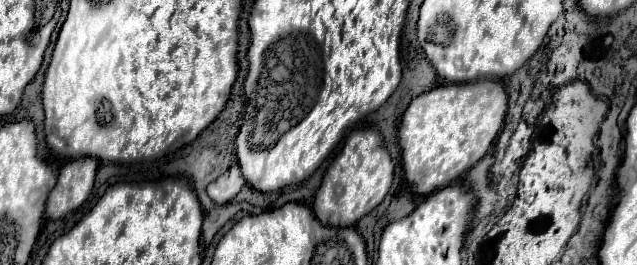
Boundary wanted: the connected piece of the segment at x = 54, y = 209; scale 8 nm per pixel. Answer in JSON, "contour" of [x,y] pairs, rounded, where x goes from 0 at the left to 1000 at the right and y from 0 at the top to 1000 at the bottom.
{"contour":[[[144,592],[116,600],[91,653],[91,691],[72,751],[69,819],[78,834],[97,826],[104,804],[122,789],[141,736],[154,608]]]}

